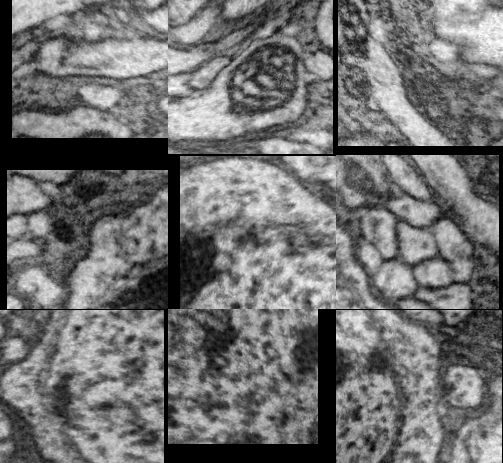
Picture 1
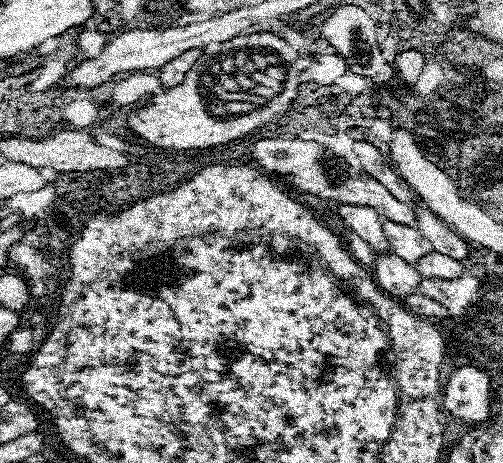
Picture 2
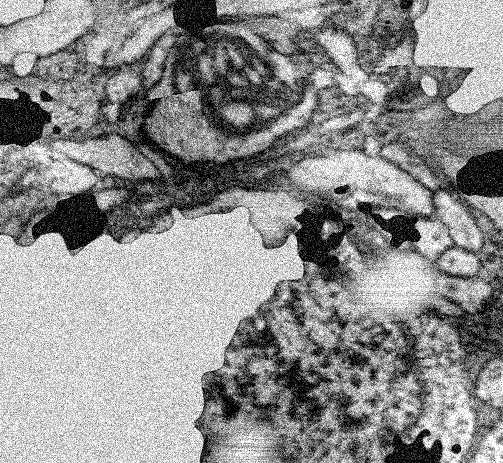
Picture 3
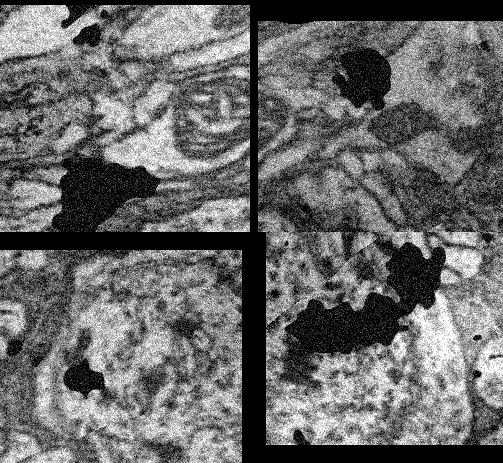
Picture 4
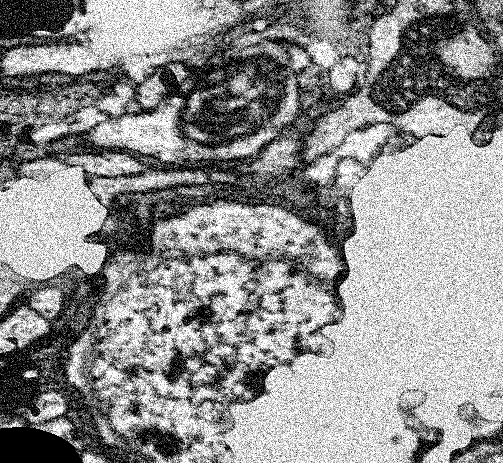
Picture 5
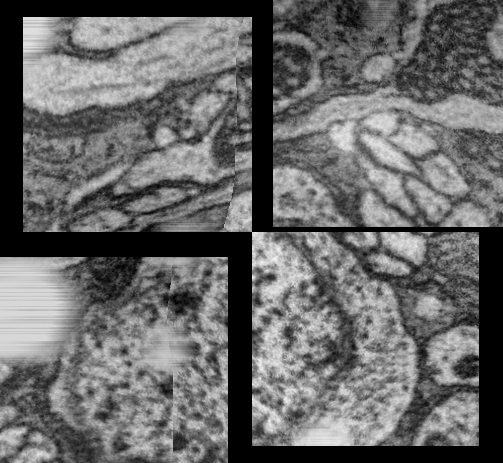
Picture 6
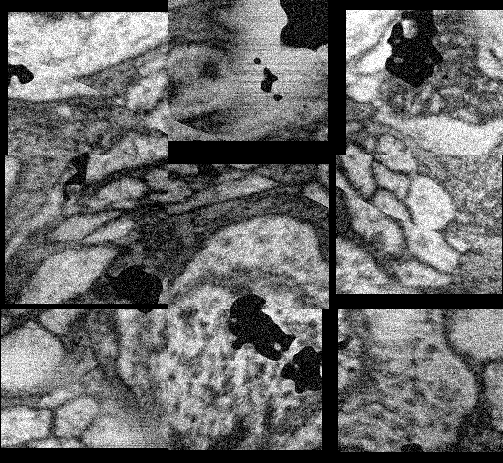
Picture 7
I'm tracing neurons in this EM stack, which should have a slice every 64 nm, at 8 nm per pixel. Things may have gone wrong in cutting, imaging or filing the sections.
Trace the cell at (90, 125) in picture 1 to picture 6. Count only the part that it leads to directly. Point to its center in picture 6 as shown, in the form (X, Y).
(163, 198)

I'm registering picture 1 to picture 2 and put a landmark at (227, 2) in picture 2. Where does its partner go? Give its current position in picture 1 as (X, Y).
(247, 10)

